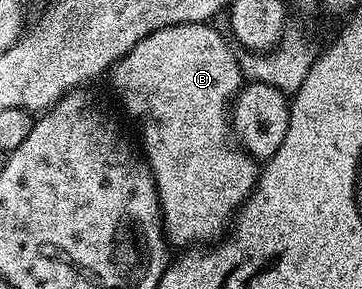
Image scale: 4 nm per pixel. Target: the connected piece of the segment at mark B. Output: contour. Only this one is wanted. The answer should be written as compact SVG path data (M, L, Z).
M210 22L205 24L173 24L167 28L156 30L151 36L143 38L132 51L120 57L109 73L109 76L111 75L110 84L114 87L114 92L118 95L123 110L138 123L138 132L142 135L143 149L141 148L141 151L144 153L146 165L150 167L150 173L154 176L154 185L158 191L158 209L162 211L164 235L173 247L175 244L175 249L178 250L185 250L191 246L206 246L217 241L229 229L238 209L254 191L260 171L259 161L255 160L245 148L241 147L239 141L232 135L232 105L235 96L243 87L244 77L231 41L225 35L222 37L213 28L214 26Z

